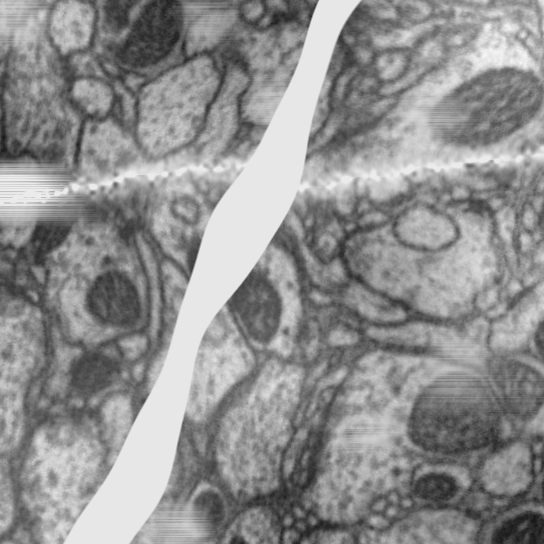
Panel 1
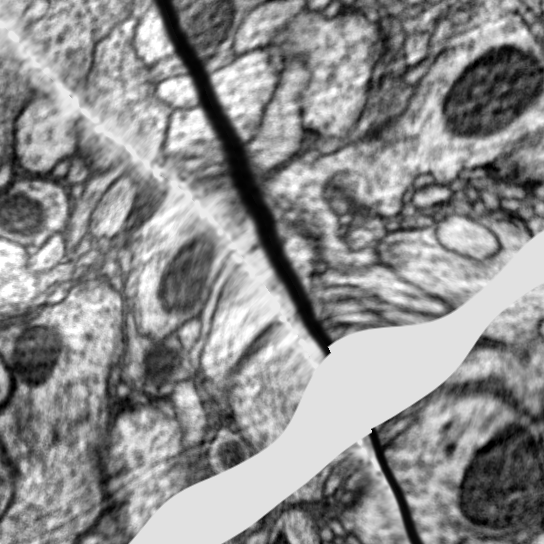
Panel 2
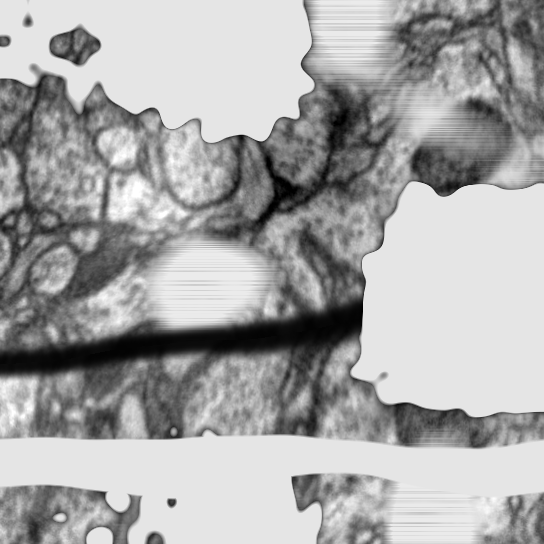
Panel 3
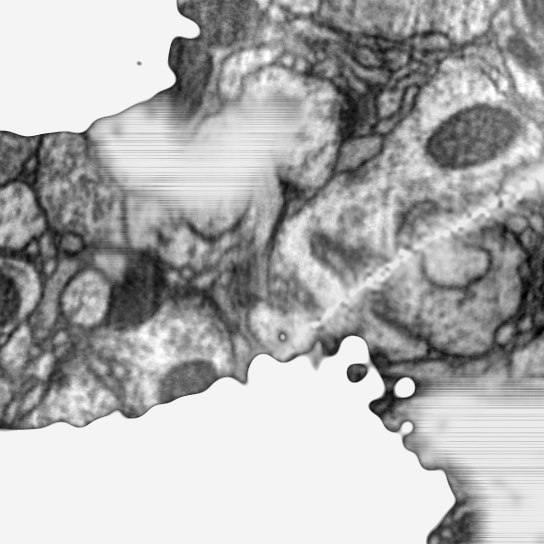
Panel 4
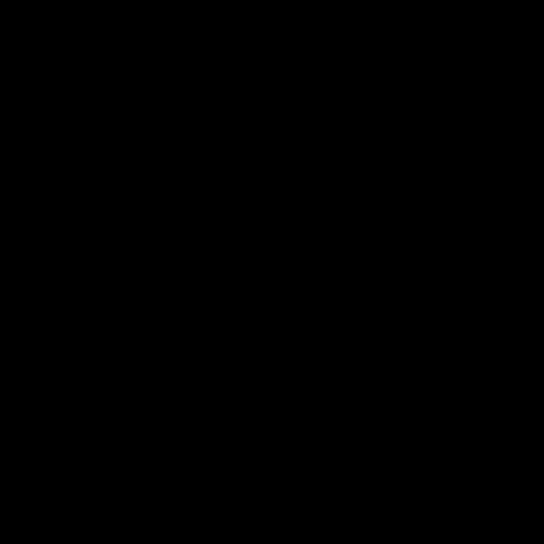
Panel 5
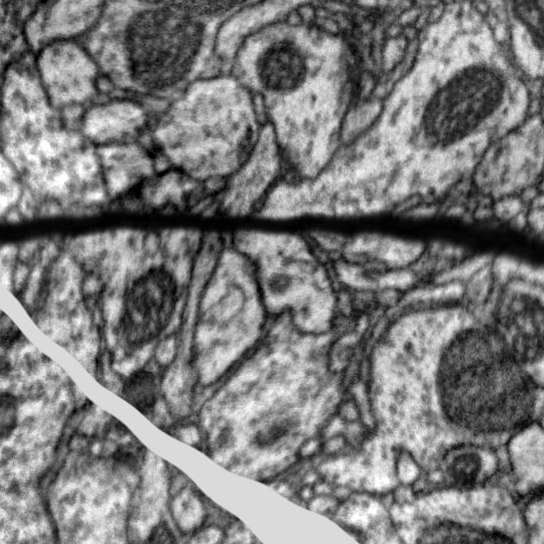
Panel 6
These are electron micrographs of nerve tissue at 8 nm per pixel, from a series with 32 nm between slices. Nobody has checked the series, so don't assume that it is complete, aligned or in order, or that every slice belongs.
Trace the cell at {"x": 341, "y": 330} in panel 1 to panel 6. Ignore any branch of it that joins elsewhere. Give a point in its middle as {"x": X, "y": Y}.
{"x": 385, "y": 298}

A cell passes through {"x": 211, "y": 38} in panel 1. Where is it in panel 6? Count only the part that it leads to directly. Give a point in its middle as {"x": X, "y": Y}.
{"x": 231, "y": 35}

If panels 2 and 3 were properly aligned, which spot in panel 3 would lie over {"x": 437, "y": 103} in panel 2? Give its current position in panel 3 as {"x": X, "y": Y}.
{"x": 406, "y": 161}

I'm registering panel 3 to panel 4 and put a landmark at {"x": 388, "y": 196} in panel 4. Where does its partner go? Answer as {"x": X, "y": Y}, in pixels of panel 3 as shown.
{"x": 374, "y": 218}

